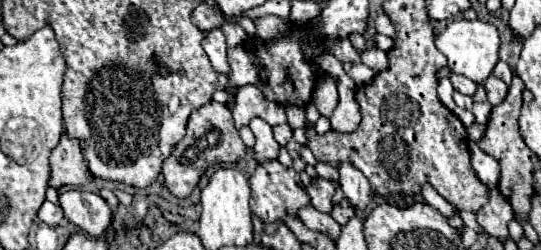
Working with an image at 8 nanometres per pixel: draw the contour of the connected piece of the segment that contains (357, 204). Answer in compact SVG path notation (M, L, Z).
M340 164L338 172L340 172L340 188L342 188L346 200L350 202L352 208L362 212L370 204L370 200L372 200L370 182L352 164Z

